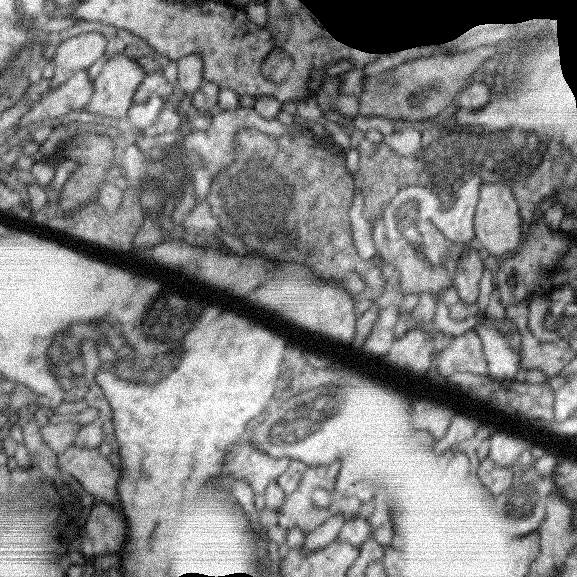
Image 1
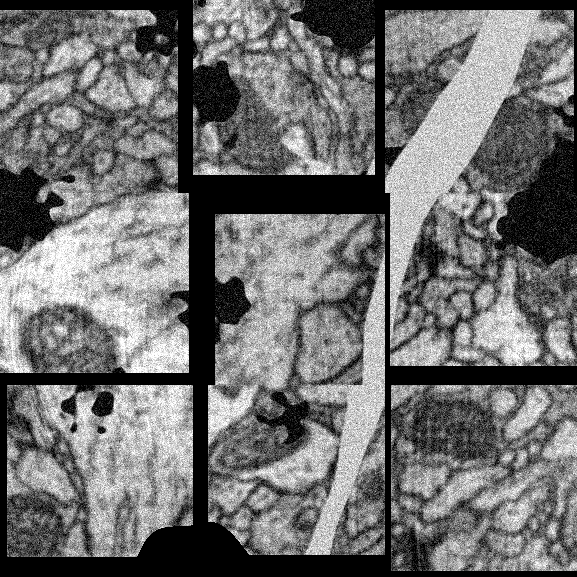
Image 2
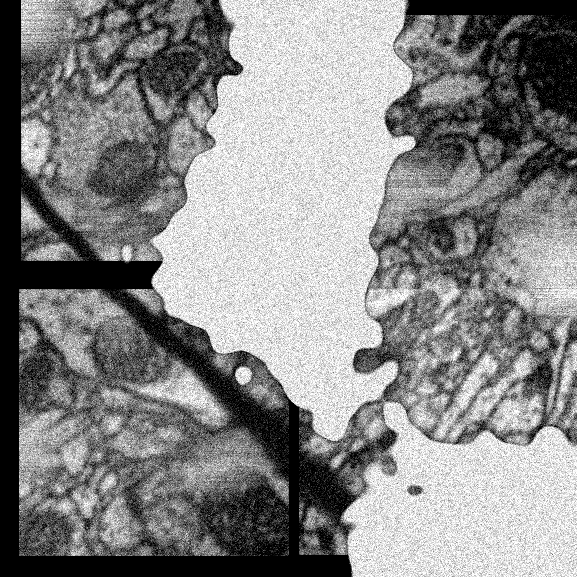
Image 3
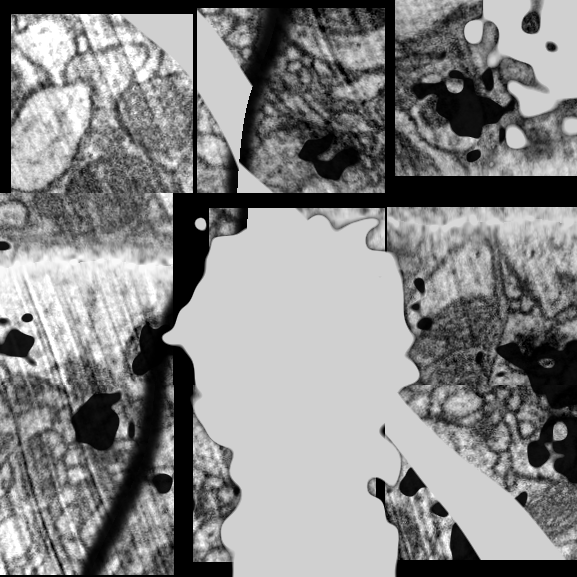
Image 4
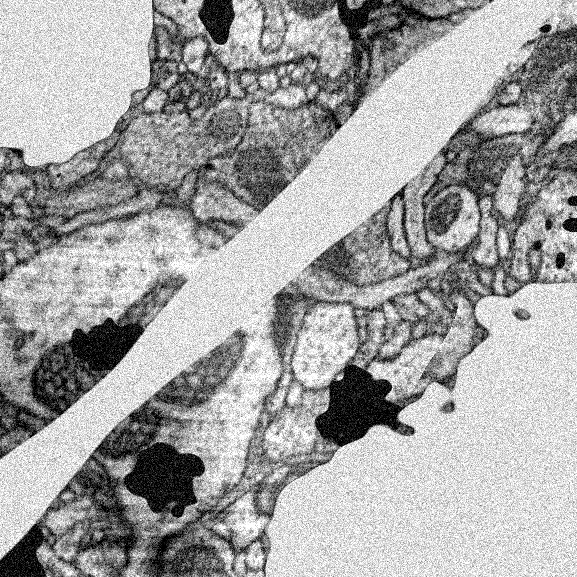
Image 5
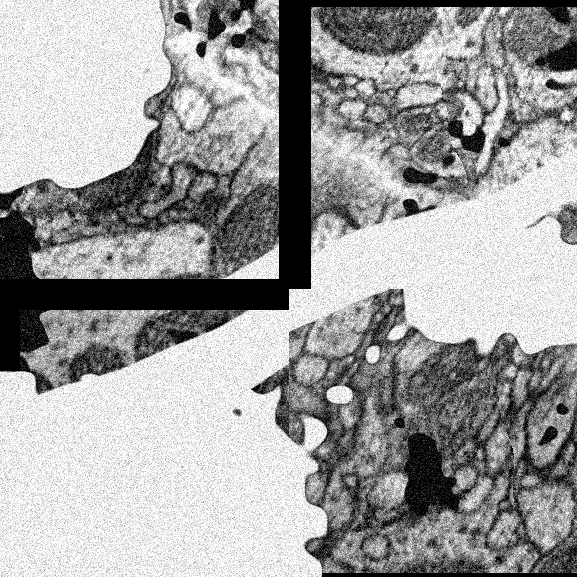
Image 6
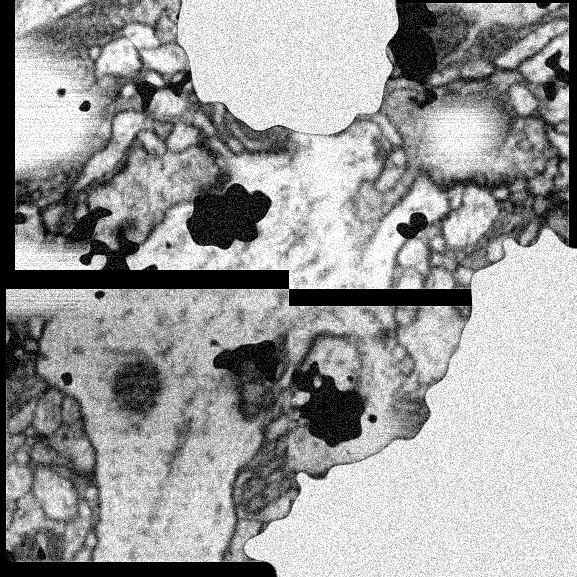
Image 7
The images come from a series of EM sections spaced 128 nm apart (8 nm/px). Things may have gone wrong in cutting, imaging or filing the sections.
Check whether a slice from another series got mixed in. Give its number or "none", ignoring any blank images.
none

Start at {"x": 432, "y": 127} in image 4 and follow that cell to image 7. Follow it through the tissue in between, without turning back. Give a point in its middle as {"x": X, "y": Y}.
{"x": 427, "y": 204}

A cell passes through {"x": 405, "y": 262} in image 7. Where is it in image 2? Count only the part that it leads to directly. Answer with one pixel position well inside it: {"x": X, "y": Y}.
{"x": 473, "y": 254}

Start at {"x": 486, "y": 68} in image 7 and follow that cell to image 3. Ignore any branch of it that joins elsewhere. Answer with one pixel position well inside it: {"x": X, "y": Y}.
{"x": 509, "y": 50}

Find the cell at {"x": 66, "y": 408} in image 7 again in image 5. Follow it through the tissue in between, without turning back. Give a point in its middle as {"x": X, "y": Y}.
{"x": 18, "y": 437}

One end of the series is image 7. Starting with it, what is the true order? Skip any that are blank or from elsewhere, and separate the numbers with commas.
7, 2, 1, 5, 3, 6, 4

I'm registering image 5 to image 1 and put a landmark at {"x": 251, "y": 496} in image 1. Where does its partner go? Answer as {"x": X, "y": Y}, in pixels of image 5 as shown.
{"x": 227, "y": 570}

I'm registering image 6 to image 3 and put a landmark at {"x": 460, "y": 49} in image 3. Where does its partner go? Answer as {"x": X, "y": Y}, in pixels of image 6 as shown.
{"x": 459, "y": 16}

